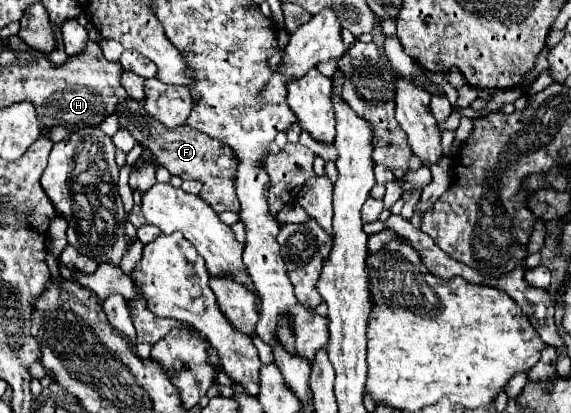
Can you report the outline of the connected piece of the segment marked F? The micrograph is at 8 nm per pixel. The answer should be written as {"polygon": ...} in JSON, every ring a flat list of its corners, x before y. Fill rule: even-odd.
{"polygon":[[125,98,117,104,115,114,119,116,119,126,129,130,131,136,153,154,153,158,165,166,171,174,181,176,183,180,201,180,203,182,203,200,219,214,225,210,239,212,239,202,233,190,233,174,237,168,237,158,233,158,233,150,223,146,223,142,205,136,203,132,191,128,189,124,177,128,165,128,159,120,145,112,143,100],[227,156,227,164,221,164,219,158]]}

